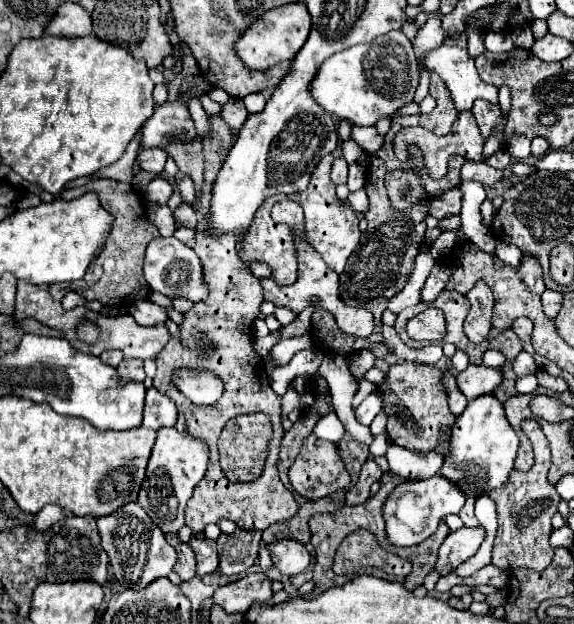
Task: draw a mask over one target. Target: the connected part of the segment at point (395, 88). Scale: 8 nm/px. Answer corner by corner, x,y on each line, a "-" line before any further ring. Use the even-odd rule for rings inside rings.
391,30
385,36
379,36
367,44
359,44
353,48
347,48
323,62
323,66
317,70
315,78
311,80
311,96
319,106
323,106
325,112
335,114
343,120
349,120
355,126
375,126
379,118
393,116
403,104
413,100
413,94
419,84
419,64
415,60
411,42
401,30

